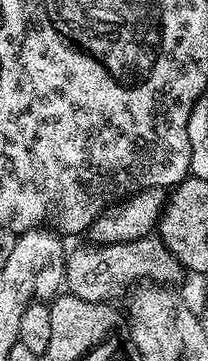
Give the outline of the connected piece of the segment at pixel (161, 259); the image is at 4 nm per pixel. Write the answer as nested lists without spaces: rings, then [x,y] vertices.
[[[153,234],[129,242],[87,244],[68,253],[67,265],[64,268],[68,291],[85,301],[108,303],[114,301],[117,292],[123,288],[144,282],[173,286],[183,275],[183,269],[173,258],[172,252]]]

